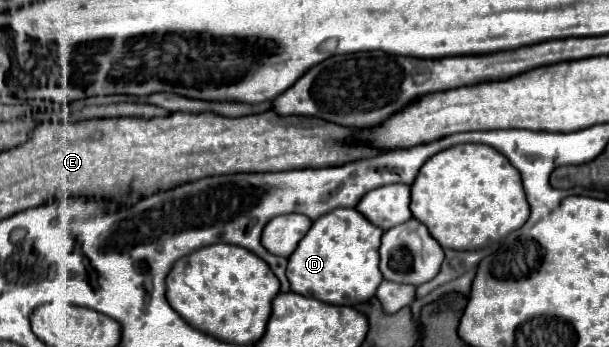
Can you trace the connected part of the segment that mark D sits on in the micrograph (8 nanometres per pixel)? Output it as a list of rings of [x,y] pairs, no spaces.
[[[334,209],[328,215],[316,219],[298,249],[288,261],[288,281],[294,293],[332,303],[332,305],[356,305],[374,297],[376,287],[382,281],[378,269],[378,247],[382,229],[374,227],[356,209]]]

